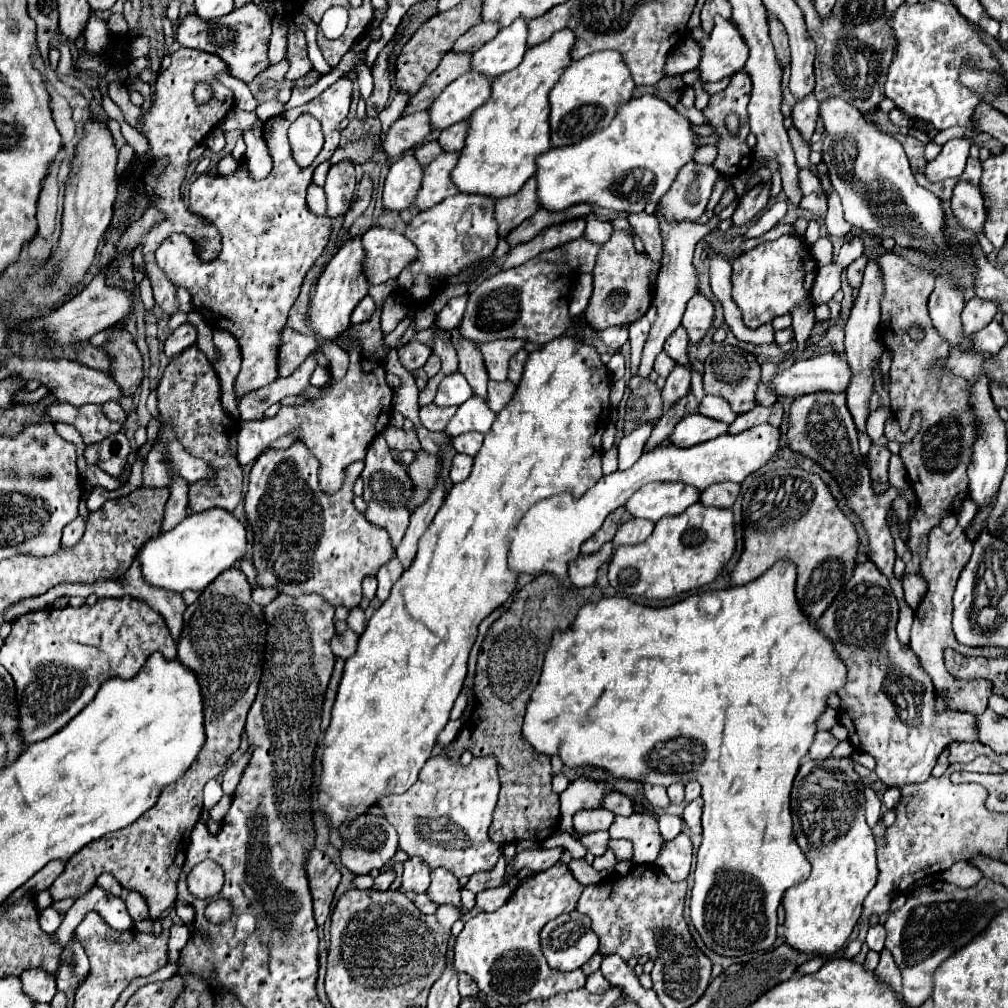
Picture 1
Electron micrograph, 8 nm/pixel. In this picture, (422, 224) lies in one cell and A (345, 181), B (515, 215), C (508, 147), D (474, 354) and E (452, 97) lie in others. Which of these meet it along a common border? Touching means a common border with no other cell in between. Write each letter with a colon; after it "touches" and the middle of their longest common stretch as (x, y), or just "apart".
A: apart
B: touches (496, 219)
C: touches (478, 193)
D: apart
E: apart

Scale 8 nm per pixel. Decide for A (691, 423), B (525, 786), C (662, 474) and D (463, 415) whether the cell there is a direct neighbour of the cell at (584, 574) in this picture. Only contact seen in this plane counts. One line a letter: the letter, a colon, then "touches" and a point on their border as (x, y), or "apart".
A: apart
B: touches (585, 587)
C: touches (568, 574)
D: apart

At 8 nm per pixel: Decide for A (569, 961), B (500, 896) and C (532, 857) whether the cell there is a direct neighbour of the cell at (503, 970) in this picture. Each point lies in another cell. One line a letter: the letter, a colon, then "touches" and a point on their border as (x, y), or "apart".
A: touches (541, 949)
B: touches (499, 907)
C: touches (547, 869)

